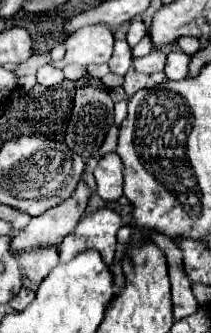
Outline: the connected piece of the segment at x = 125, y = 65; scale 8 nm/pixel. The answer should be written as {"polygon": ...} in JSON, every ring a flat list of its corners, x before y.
{"polygon":[[116,40,116,44,114,44,114,54,112,54,112,58,110,58,110,70,112,70,114,74,124,76,124,74,128,72,130,64,132,64,132,54,130,54,128,42,126,42,126,40]]}

